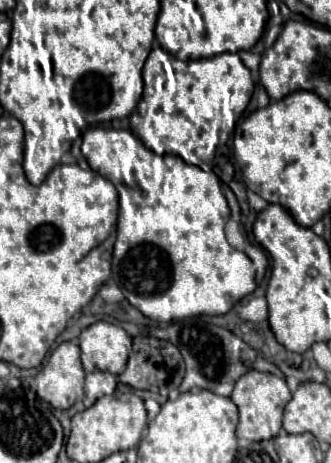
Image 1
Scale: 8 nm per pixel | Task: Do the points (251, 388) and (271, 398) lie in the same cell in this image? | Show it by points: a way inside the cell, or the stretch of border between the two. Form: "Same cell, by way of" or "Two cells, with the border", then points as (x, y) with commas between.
Same cell, by way of (262, 390)

